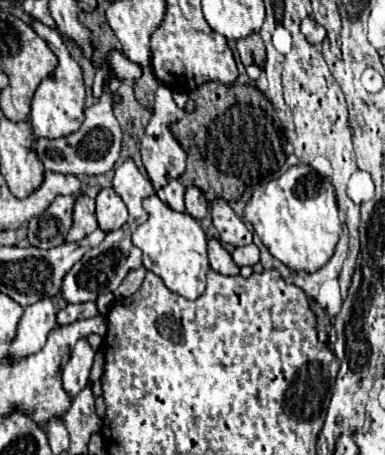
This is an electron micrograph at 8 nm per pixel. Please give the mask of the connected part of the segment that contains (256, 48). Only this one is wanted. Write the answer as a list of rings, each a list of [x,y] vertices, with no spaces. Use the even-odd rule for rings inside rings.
[[[253,33],[247,39],[237,41],[237,51],[239,51],[239,57],[245,67],[249,67],[249,65],[263,67],[265,65],[265,45],[259,35]]]

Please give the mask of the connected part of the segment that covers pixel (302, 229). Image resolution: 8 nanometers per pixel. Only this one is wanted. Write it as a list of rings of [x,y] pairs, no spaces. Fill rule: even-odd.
[[[309,165],[289,167],[279,179],[256,187],[245,205],[243,217],[253,225],[269,253],[291,271],[313,273],[323,267],[335,253],[343,231],[333,185]]]

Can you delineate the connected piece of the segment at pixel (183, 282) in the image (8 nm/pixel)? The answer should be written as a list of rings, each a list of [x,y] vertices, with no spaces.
[[[157,195],[143,201],[149,219],[139,225],[133,233],[133,245],[143,251],[145,269],[153,271],[163,279],[167,289],[175,291],[185,299],[197,299],[205,291],[209,259],[207,259],[207,237],[197,219],[187,213],[171,211]]]

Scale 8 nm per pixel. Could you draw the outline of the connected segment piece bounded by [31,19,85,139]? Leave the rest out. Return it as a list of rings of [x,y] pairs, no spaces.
[[[31,19],[31,27],[49,45],[49,49],[59,57],[59,67],[55,69],[55,79],[43,79],[41,85],[35,91],[35,97],[33,97],[33,103],[31,103],[33,133],[35,133],[35,137],[45,137],[45,139],[65,137],[69,133],[75,133],[83,123],[85,87],[83,87],[81,67],[71,59],[67,47],[61,41],[59,31],[49,29],[47,25],[43,25],[41,21],[35,21],[35,19]]]

